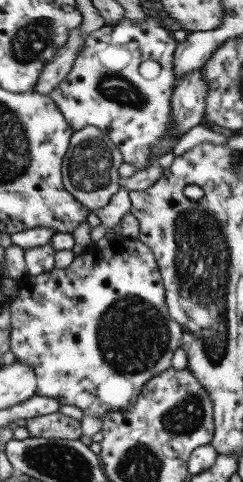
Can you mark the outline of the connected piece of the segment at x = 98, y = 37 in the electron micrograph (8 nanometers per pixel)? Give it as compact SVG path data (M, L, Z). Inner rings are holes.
M148 16L140 23L129 19L121 19L117 24L103 26L97 31L89 33L85 45L73 61L71 71L62 83L59 83L49 94L53 102L63 113L67 123L74 131L87 126L95 126L107 132L114 140L119 152L123 154L123 162L135 166L139 170L149 168L153 161L149 161L151 148L157 146L159 138L171 134L171 97L175 89L175 71L173 71L174 53L177 41L169 35L169 31L159 25L159 20ZM143 61L157 61L161 66L160 74L154 79L145 79L139 74L139 67Z

